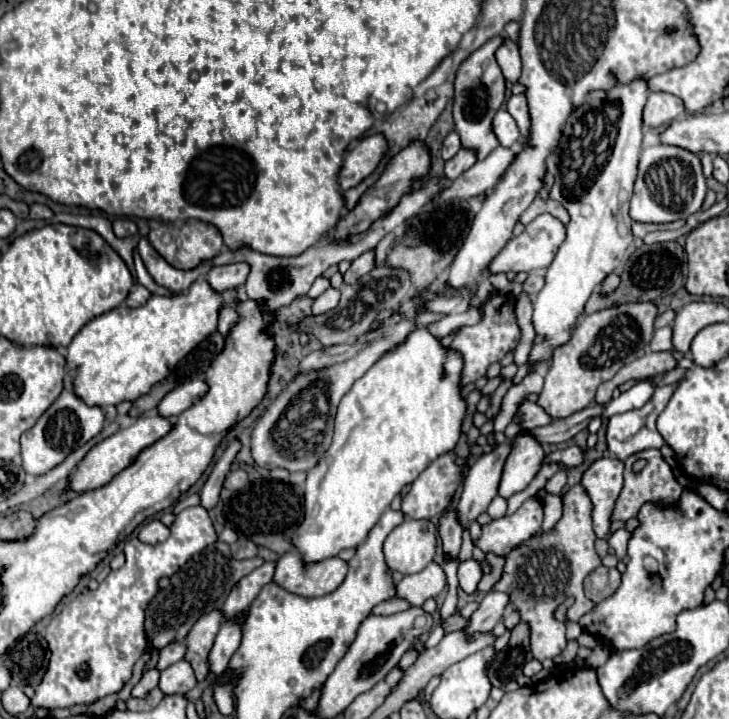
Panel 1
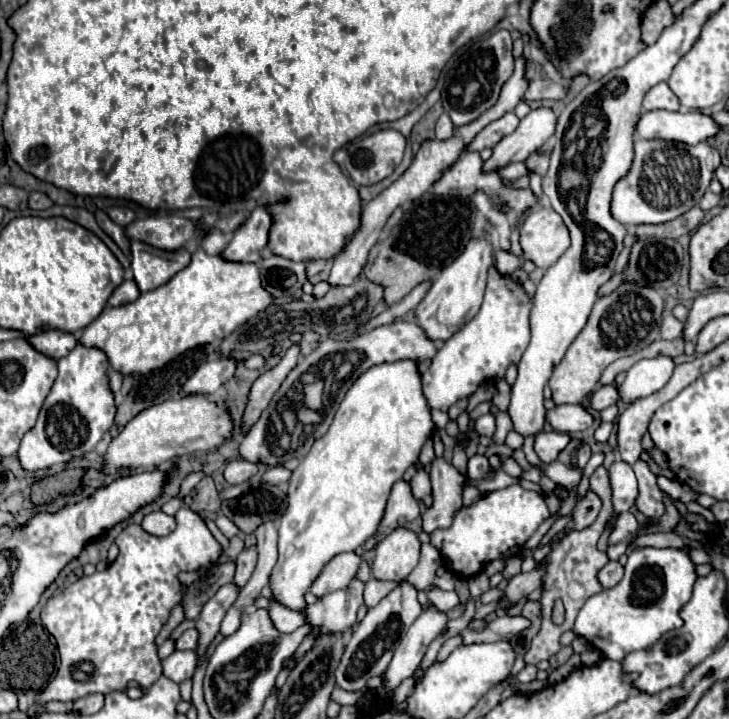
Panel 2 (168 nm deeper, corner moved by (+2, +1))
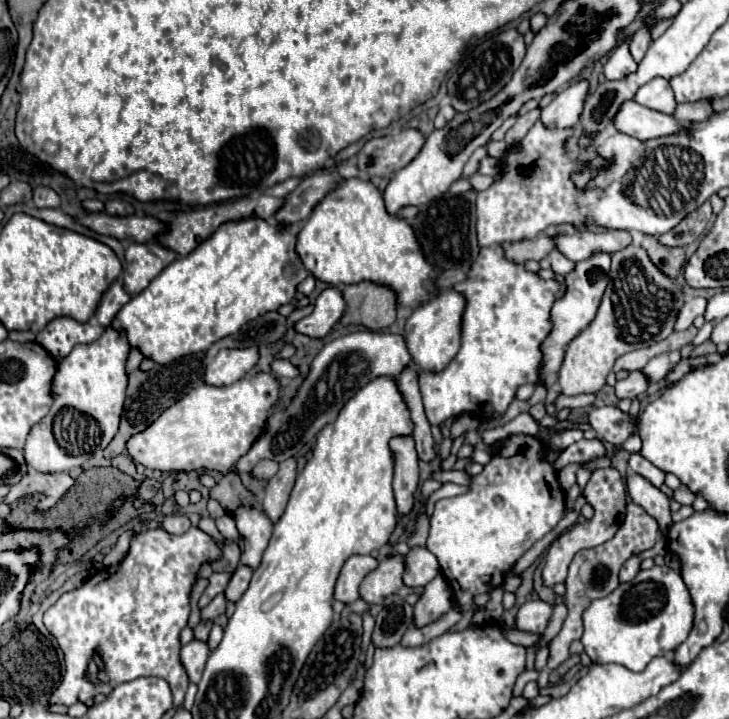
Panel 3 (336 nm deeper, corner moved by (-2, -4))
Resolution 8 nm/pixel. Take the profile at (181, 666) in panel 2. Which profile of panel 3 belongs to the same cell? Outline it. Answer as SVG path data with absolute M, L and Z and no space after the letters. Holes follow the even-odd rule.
M193 639L185 647L181 647L179 659L181 659L181 665L185 667L187 677L189 677L191 683L197 683L201 679L203 665L207 663L207 657L209 657L209 647L203 641L195 641Z

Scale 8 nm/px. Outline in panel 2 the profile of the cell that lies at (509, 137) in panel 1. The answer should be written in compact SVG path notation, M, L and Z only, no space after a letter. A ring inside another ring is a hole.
M507 112L507 116L491 122L487 128L483 128L483 132L479 132L479 136L475 136L475 140L469 144L467 150L483 150L483 148L493 148L503 136L511 134L515 128L519 126L519 118L515 116L515 112Z

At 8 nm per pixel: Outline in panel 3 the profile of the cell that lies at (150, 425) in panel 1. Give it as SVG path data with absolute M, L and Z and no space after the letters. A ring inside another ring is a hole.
M269 373L245 377L229 387L199 385L165 409L143 433L127 441L127 453L157 471L219 471L227 473L261 435L267 415L279 397L279 381Z

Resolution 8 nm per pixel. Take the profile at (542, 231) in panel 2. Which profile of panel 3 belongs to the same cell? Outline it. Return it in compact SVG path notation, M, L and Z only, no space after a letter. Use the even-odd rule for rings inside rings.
M577 231L573 235L557 235L553 237L555 247L571 261L583 261L593 255L593 251L609 251L615 253L625 249L631 243L631 235L627 231L609 231L609 233L589 233Z

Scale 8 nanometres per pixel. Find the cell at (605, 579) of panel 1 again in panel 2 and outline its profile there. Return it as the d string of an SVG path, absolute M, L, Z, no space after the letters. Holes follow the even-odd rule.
M609 562L603 572L599 572L599 582L605 588L613 588L623 578L623 566L619 562Z

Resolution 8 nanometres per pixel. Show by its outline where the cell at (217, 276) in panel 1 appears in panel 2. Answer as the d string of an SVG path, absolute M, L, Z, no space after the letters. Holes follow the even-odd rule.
M257 206L247 218L247 224L243 224L239 232L235 232L233 240L221 252L223 258L235 260L235 262L261 262L267 250L271 224L273 224L273 218L267 212L267 208Z

